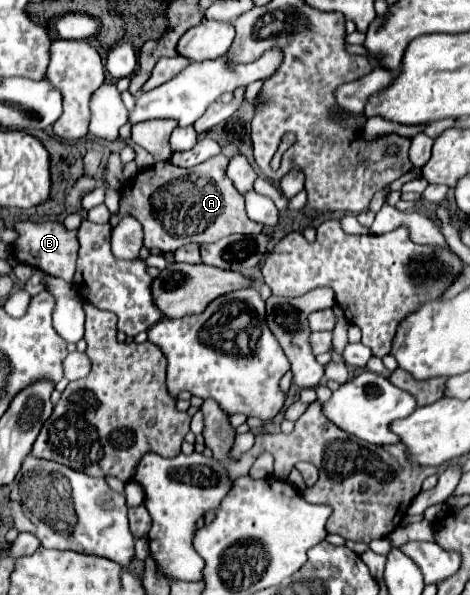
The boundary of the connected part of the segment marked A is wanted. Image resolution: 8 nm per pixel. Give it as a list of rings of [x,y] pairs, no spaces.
[[[218,154],[194,168],[180,168],[172,162],[158,162],[152,170],[142,170],[124,190],[120,200],[120,210],[116,216],[110,218],[110,226],[116,226],[124,214],[132,214],[144,228],[144,246],[148,250],[164,250],[174,252],[176,248],[196,242],[196,244],[210,244],[230,234],[260,234],[262,226],[252,222],[244,210],[244,198],[232,186],[232,180],[226,176],[228,158]]]

